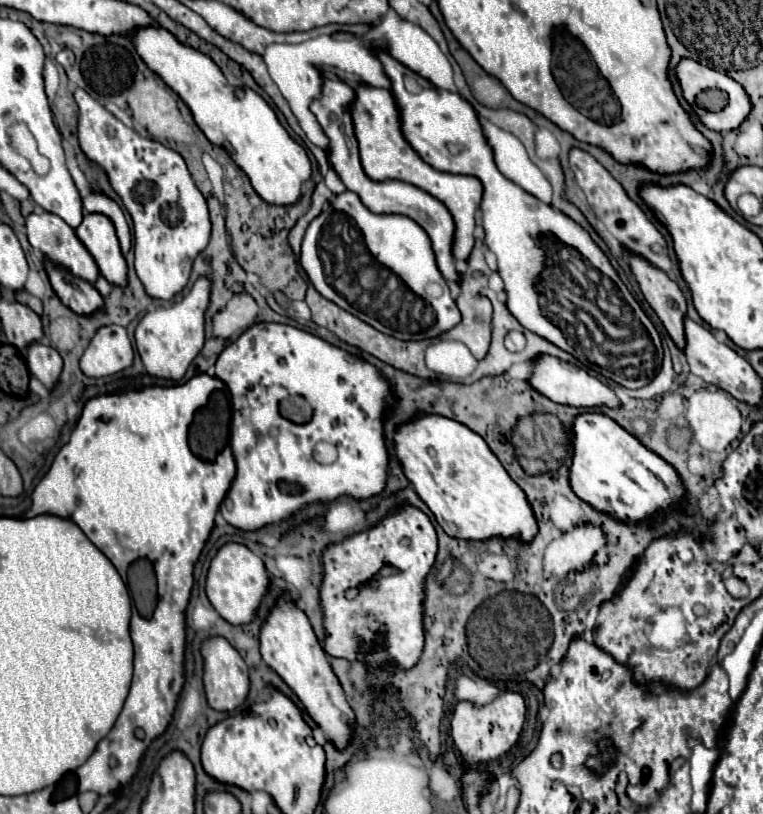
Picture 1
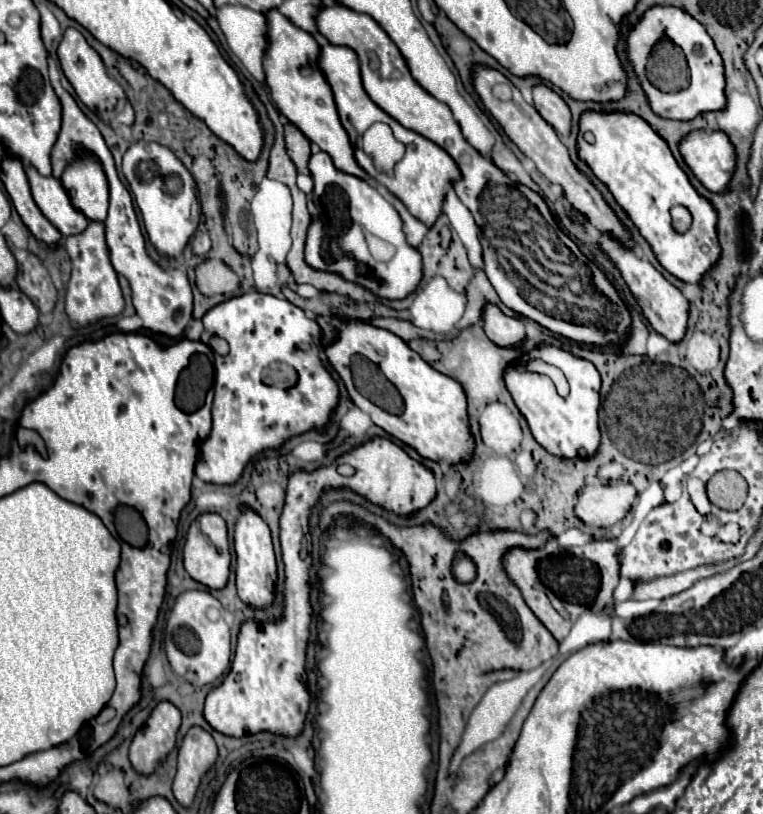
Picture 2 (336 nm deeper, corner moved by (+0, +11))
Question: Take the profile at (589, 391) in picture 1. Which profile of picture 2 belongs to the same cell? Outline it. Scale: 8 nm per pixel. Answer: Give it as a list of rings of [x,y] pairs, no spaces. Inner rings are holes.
[[[487,305],[483,313],[483,329],[487,337],[499,347],[521,347],[527,333],[519,319],[503,315],[495,305]]]

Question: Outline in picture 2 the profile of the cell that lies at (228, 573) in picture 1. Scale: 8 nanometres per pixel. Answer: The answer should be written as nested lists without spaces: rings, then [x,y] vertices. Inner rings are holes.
[[[205,513],[191,523],[185,551],[183,551],[183,563],[185,563],[185,571],[195,581],[203,583],[209,589],[223,589],[227,585],[227,579],[231,573],[231,553],[229,553],[229,541],[227,541],[227,525],[221,515]]]

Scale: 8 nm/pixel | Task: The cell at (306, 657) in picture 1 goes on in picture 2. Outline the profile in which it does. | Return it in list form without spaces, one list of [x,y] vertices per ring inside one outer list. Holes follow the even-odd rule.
[[[245,509],[241,517],[237,519],[235,527],[235,553],[237,553],[237,593],[239,599],[253,609],[265,609],[273,605],[275,599],[275,583],[277,583],[277,561],[273,551],[273,541],[267,523],[253,513],[251,509]]]

